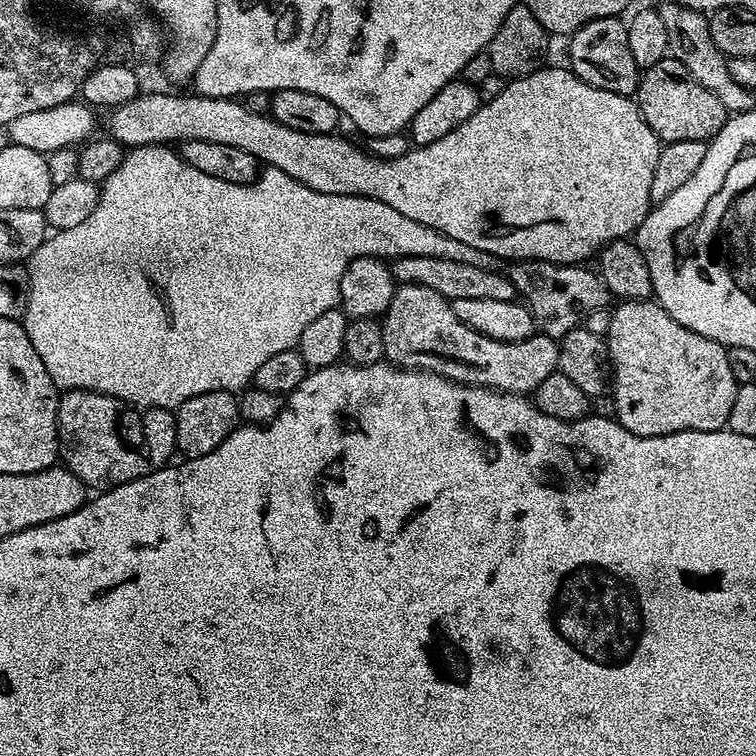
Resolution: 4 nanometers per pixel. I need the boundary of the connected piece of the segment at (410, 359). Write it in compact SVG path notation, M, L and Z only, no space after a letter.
M402 284L397 287L390 306L382 317L382 342L384 360L398 368L419 368L453 380L456 384L470 384L478 388L494 388L497 392L532 394L552 372L557 371L559 343L553 337L533 334L522 342L498 342L470 330L454 314L451 303L445 296L430 290L430 286Z

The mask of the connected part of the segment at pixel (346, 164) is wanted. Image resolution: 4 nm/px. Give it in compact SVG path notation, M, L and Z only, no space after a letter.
M540 66L536 71L526 76L519 76L516 79L509 79L506 90L494 98L494 102L481 104L480 108L462 126L455 130L450 130L438 142L430 142L413 147L404 152L401 156L385 158L374 156L371 151L359 148L356 144L351 144L346 137L341 134L302 134L302 130L290 130L290 126L282 126L282 122L275 120L270 114L254 114L254 110L246 110L243 102L236 98L223 96L222 98L210 98L209 96L167 96L164 92L148 92L136 96L130 102L122 106L111 109L108 120L107 135L117 143L123 145L125 149L145 148L148 144L167 145L168 140L183 142L185 140L201 140L202 142L226 142L226 146L238 146L238 150L246 150L246 154L254 154L254 158L260 161L261 165L277 168L284 176L289 176L289 181L295 182L299 187L309 188L322 196L369 196L375 200L386 202L386 206L394 206L398 214L406 214L406 218L414 218L414 222L422 222L422 226L430 226L434 231L442 233L444 236L454 238L458 242L466 242L466 246L474 246L478 250L490 253L491 256L503 258L508 262L517 260L548 260L551 264L574 264L579 265L587 256L595 257L597 253L607 247L608 244L616 240L623 240L631 237L636 229L649 214L653 207L650 198L650 185L654 179L654 169L658 166L658 154L660 153L662 142L646 126L639 108L629 97L619 96L610 90L602 90L598 86L590 86L582 82L567 67L546 68Z

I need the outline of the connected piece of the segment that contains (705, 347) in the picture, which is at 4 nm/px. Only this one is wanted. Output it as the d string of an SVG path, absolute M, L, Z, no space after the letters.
M625 299L611 314L606 339L612 359L616 419L623 428L639 436L727 429L738 385L726 362L725 345L674 322L668 311L651 299Z

